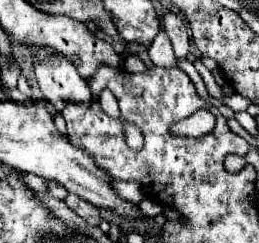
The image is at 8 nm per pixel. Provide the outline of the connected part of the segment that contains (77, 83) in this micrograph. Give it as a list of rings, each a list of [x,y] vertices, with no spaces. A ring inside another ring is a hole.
[[[52,55],[46,63],[36,63],[34,69],[40,91],[58,113],[66,107],[66,103],[92,103],[88,83],[62,55]]]

